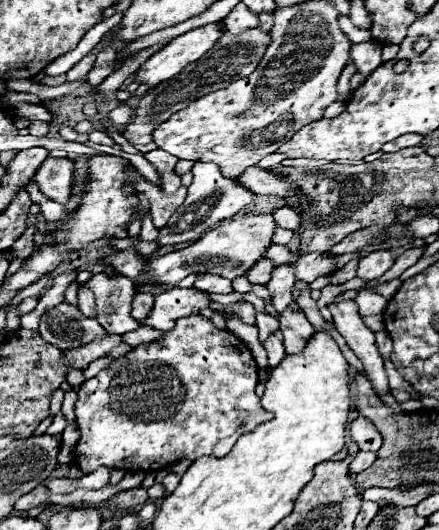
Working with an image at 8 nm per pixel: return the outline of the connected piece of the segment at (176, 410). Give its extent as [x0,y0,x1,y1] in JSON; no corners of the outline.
[74,315,272,473]

